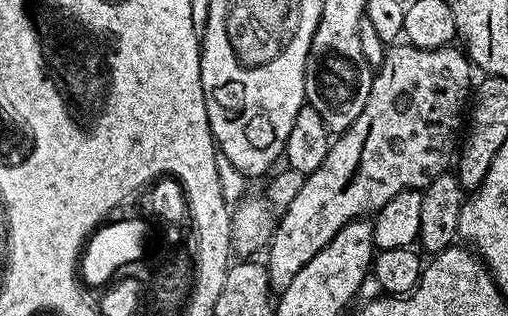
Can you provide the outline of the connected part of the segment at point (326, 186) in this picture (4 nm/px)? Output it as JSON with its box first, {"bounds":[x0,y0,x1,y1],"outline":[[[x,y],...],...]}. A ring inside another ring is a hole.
{"bounds":[267,44,471,295],"outline":[[[393,44],[386,49],[359,120],[330,145],[327,160],[305,175],[305,183],[277,219],[267,245],[269,288],[274,295],[285,291],[295,280],[295,272],[308,264],[339,228],[381,210],[399,192],[424,191],[450,169],[471,98],[471,63],[466,51],[455,47],[424,50]]]}

